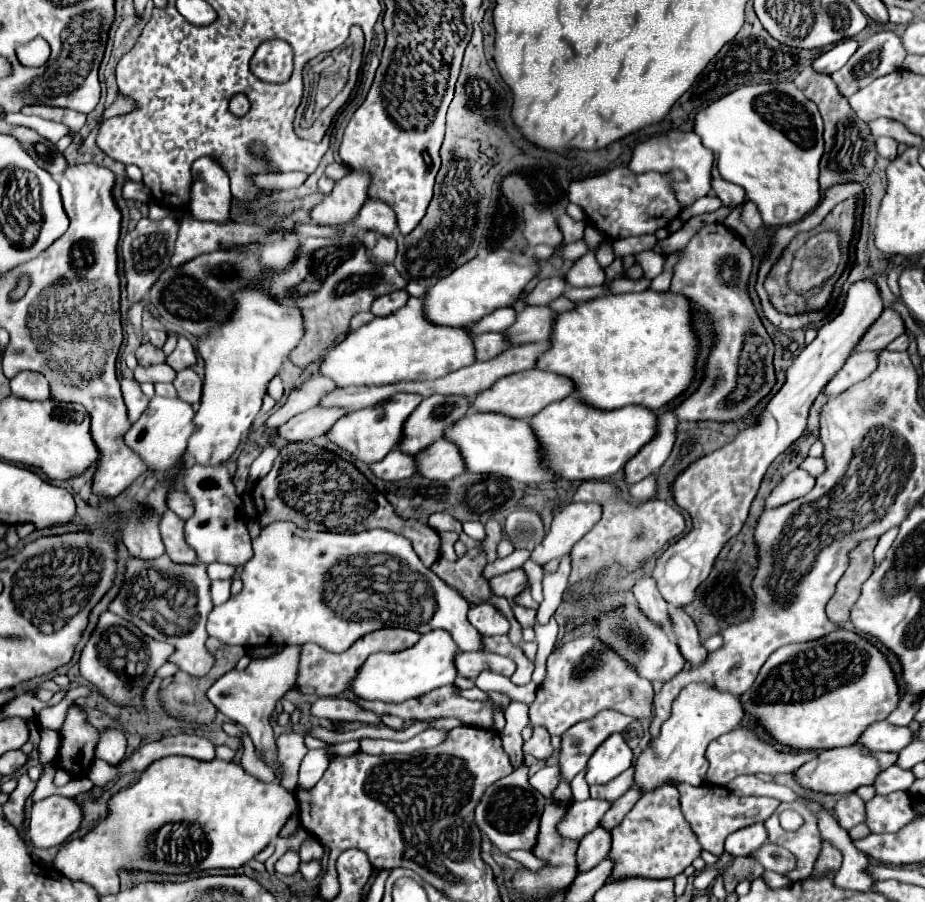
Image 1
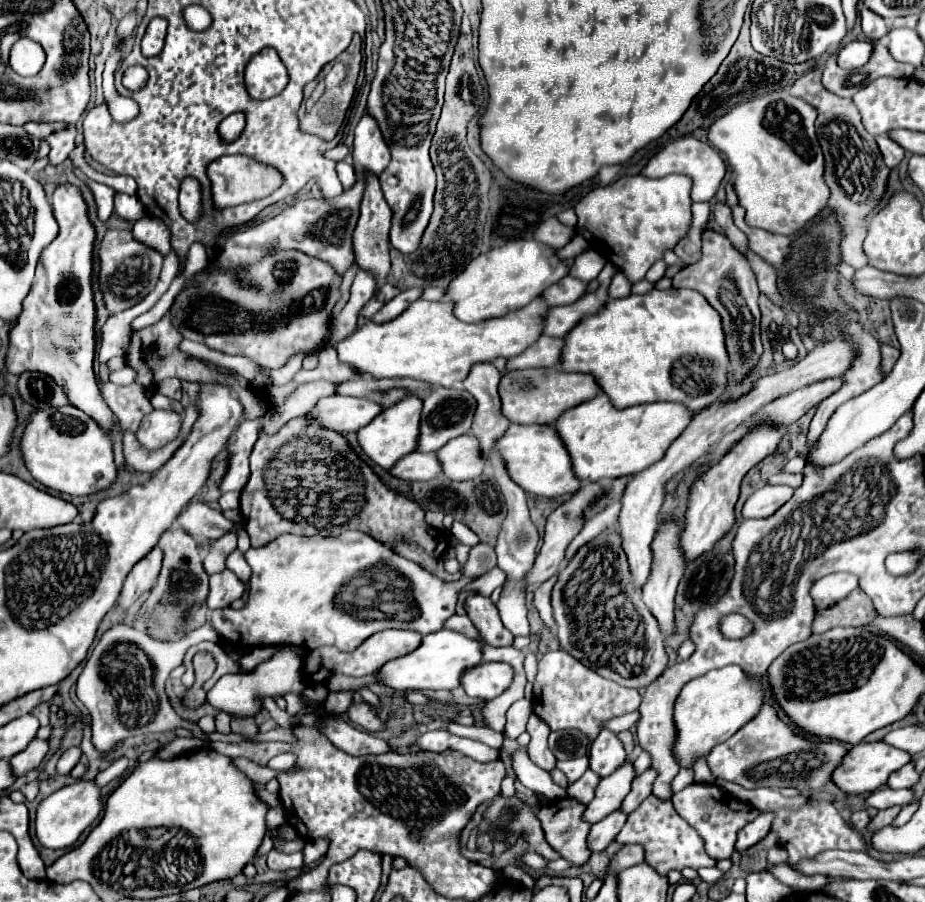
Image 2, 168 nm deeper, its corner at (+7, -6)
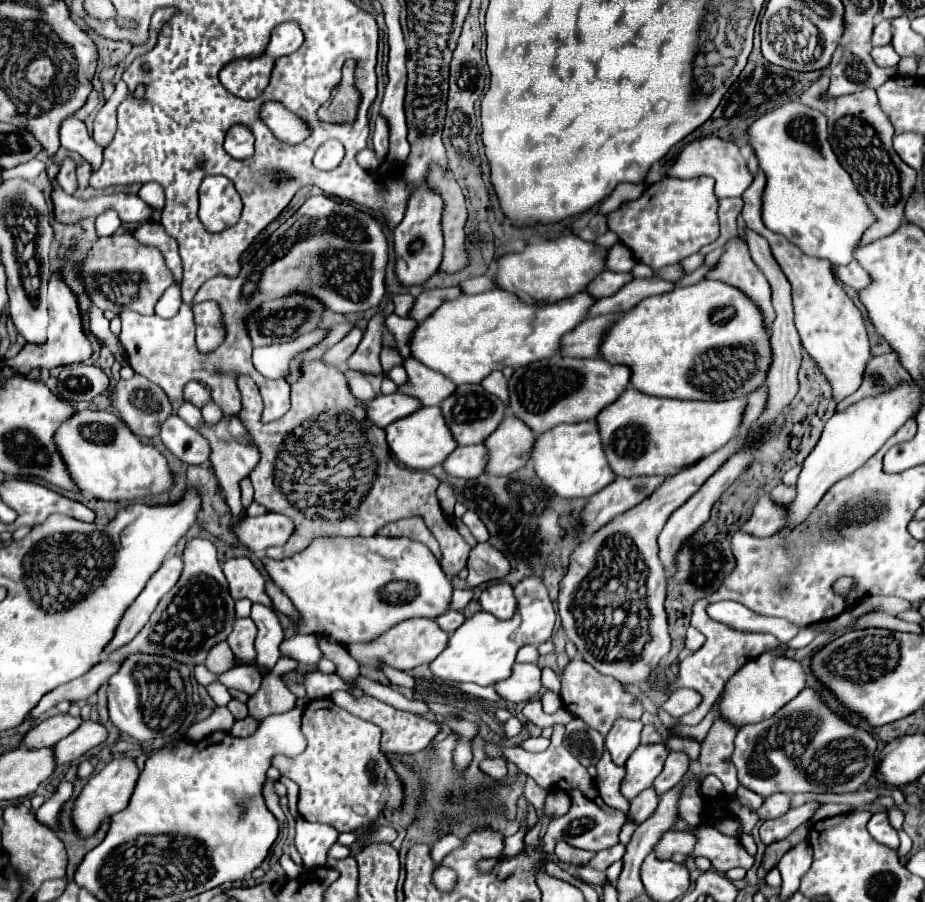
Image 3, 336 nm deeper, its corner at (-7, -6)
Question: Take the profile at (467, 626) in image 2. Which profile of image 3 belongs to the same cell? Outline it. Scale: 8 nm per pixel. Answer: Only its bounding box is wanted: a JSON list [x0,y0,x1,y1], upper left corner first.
[435,610,465,632]

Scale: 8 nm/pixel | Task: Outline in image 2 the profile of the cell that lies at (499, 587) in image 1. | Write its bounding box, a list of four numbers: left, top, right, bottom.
[525,482,601,588]

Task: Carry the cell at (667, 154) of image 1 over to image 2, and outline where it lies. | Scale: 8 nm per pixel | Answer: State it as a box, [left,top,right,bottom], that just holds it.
[641,136,727,202]

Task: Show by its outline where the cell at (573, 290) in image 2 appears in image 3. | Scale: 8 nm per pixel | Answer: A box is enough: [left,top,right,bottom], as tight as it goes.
[587,270,633,298]

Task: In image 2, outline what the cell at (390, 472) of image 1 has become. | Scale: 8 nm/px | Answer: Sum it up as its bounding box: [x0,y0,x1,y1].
[389,452,441,480]

